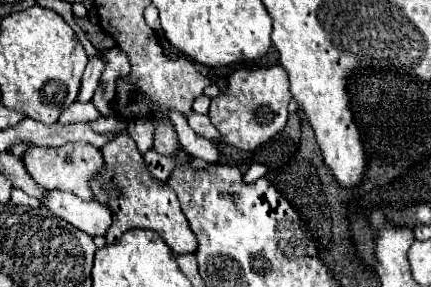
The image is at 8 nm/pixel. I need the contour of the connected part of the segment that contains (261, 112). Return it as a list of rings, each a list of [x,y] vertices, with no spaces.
[[[282,65],[256,67],[256,69],[236,69],[228,79],[228,91],[214,97],[210,103],[210,121],[222,133],[224,141],[232,147],[254,151],[258,145],[272,139],[286,125],[288,117],[288,73]]]

